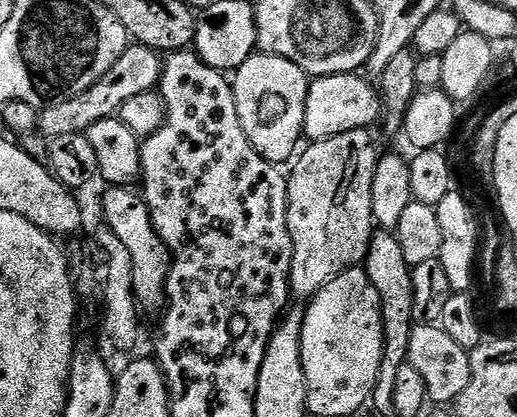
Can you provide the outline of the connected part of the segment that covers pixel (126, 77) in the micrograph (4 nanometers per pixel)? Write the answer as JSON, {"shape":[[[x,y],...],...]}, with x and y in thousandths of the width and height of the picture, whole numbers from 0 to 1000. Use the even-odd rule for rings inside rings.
{"shape":[[[250,108],[226,146],[219,146],[219,165],[203,175],[164,223],[149,233],[133,233],[133,242],[104,247],[81,259],[74,278],[74,309],[83,331],[97,338],[110,329],[133,329],[135,324],[159,324],[188,290],[213,285],[228,278],[230,259],[250,233],[265,233],[282,218],[300,218],[308,204],[311,177],[311,141],[298,122],[286,113]]]}

